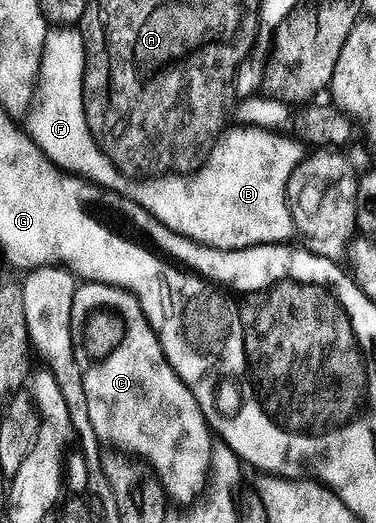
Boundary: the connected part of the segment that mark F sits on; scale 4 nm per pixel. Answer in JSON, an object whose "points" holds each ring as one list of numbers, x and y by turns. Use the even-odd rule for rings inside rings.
{"points":[[52,29,45,39,44,56,41,57,41,67,38,80,38,90,35,102,26,116,26,130,34,142,41,147,42,153,52,160,61,171,69,172,87,179,93,183,95,179,104,179,104,175,112,175,115,164,105,155,88,124,86,109,84,108,84,74,87,67,87,51,83,37,76,29]]}

